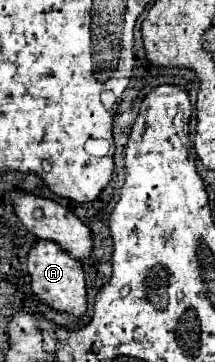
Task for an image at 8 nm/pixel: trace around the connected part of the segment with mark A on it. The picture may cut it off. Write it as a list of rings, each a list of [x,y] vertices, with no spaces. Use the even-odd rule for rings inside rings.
[[[37,240],[37,244],[33,244],[27,262],[29,262],[31,288],[33,288],[33,294],[39,298],[39,302],[47,304],[57,312],[69,312],[75,318],[85,316],[87,292],[85,292],[85,274],[83,274],[81,262],[73,260],[57,244],[45,242],[45,240]]]

